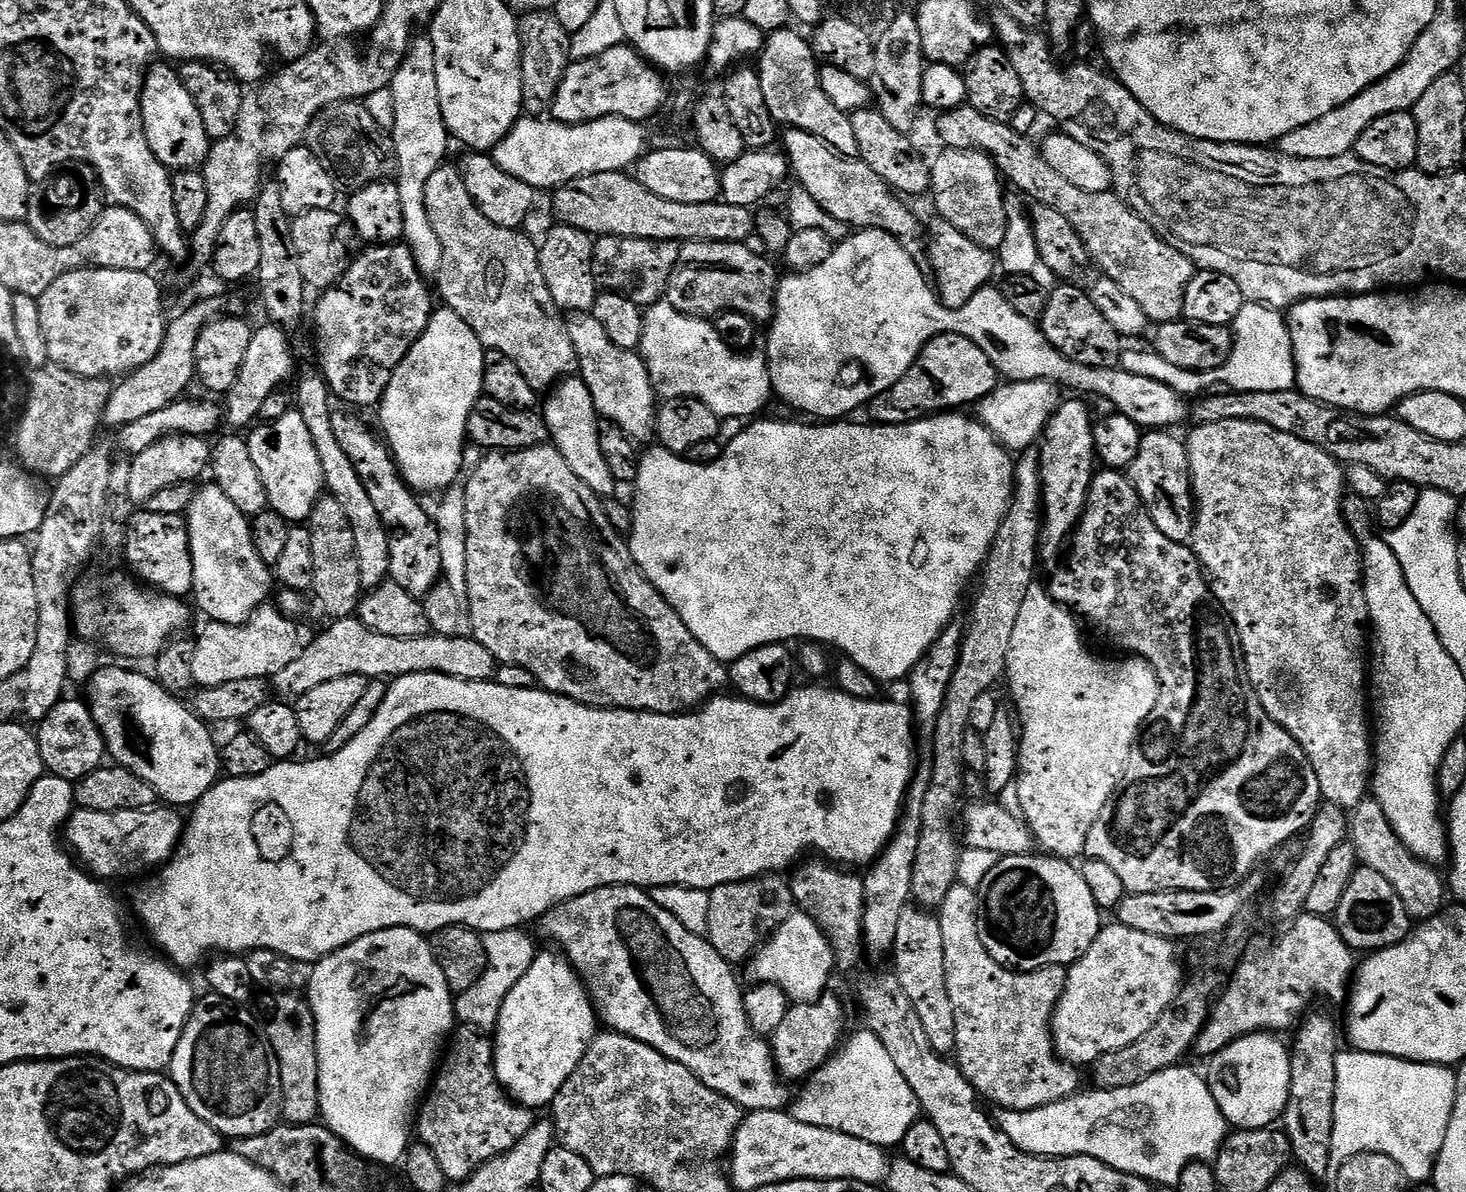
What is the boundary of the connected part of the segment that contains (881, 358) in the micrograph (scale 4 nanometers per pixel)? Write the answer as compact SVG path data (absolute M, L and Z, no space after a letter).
M866 228L857 231L855 234L849 234L839 241L833 247L830 258L826 258L826 262L822 262L822 266L814 266L809 272L798 272L788 274L781 279L780 288L776 291L776 315L770 321L770 329L772 333L768 336L768 348L766 347L766 355L768 357L768 373L770 374L770 382L772 383L773 393L784 404L789 404L796 412L805 412L805 417L815 418L820 422L836 422L841 418L848 418L855 408L863 409L872 399L877 398L883 391L890 386L894 386L894 382L898 382L902 378L902 374L906 374L906 370L910 370L910 366L914 366L914 362L920 356L920 351L923 350L928 343L936 336L940 336L943 332L953 332L959 336L970 338L970 342L974 342L974 346L978 346L986 354L986 358L990 358L990 362L995 366L997 372L1005 381L1028 381L1028 380L1048 380L1050 383L1059 386L1061 389L1067 390L1072 394L1083 394L1088 396L1101 396L1104 400L1109 400L1113 404L1115 411L1121 416L1130 418L1130 422L1134 422L1142 430L1172 430L1175 429L1175 424L1180 424L1183 420L1187 421L1190 416L1190 404L1185 397L1180 393L1170 390L1170 386L1162 386L1162 382L1154 382L1154 378L1142 378L1138 374L1130 374L1125 368L1095 368L1094 366L1082 366L1078 362L1074 362L1070 358L1066 358L1058 350L1054 350L1054 346L1050 346L1050 342L1044 337L1044 332L1040 329L1039 323L1030 318L1022 318L1022 314L1018 314L1014 310L1014 306L1010 306L1010 302L1006 302L1003 291L999 287L989 286L978 290L978 294L974 294L974 298L970 298L970 302L966 302L966 306L961 308L947 308L941 302L939 295L930 283L927 275L920 276L922 272L921 265L916 263L914 258L910 258L910 254L906 254L906 250L902 250L902 246L896 241L896 237L886 234L882 230L874 230Z

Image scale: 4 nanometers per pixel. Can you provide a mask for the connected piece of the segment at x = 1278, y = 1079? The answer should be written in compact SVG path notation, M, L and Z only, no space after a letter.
M1256 1032L1253 1036L1238 1038L1226 1046L1217 1056L1211 1057L1212 1064L1206 1071L1208 1089L1212 1091L1214 1102L1218 1102L1220 1112L1229 1125L1241 1128L1270 1128L1283 1117L1284 1107L1290 1094L1290 1048L1284 1045L1279 1035Z

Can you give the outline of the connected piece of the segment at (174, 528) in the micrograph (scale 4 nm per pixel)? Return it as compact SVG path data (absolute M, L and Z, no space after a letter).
M136 510L132 521L129 522L128 542L124 547L123 555L128 556L129 566L137 572L135 575L147 587L162 592L165 596L177 598L192 596L194 562L190 554L188 522L184 516Z

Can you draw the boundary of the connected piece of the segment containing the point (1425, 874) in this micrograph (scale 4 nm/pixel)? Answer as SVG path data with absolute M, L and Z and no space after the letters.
M1365 798L1357 808L1350 812L1350 842L1356 851L1356 859L1370 870L1378 870L1394 890L1398 890L1398 898L1402 898L1402 906L1406 906L1413 921L1423 922L1434 918L1446 907L1446 884L1440 881L1435 867L1419 860L1413 852L1394 834L1386 814L1382 814L1382 806L1375 798Z

